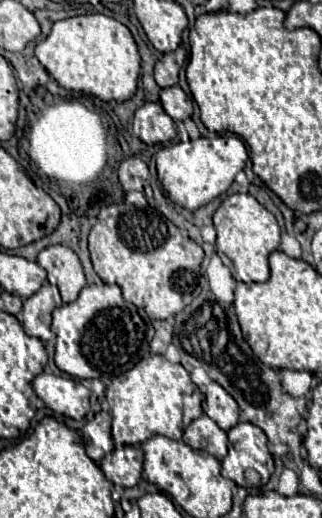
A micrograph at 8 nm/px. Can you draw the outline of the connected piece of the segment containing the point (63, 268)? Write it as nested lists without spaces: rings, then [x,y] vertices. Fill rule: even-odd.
[[[62,244],[48,246],[38,254],[36,261],[46,270],[48,281],[58,286],[62,302],[74,302],[78,298],[86,286],[86,278],[72,248]]]

